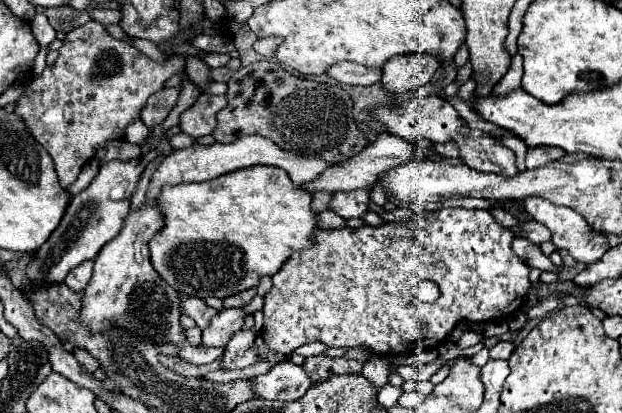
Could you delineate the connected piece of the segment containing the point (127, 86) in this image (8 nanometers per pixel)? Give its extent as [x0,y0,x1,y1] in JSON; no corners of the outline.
[16,21,182,189]

